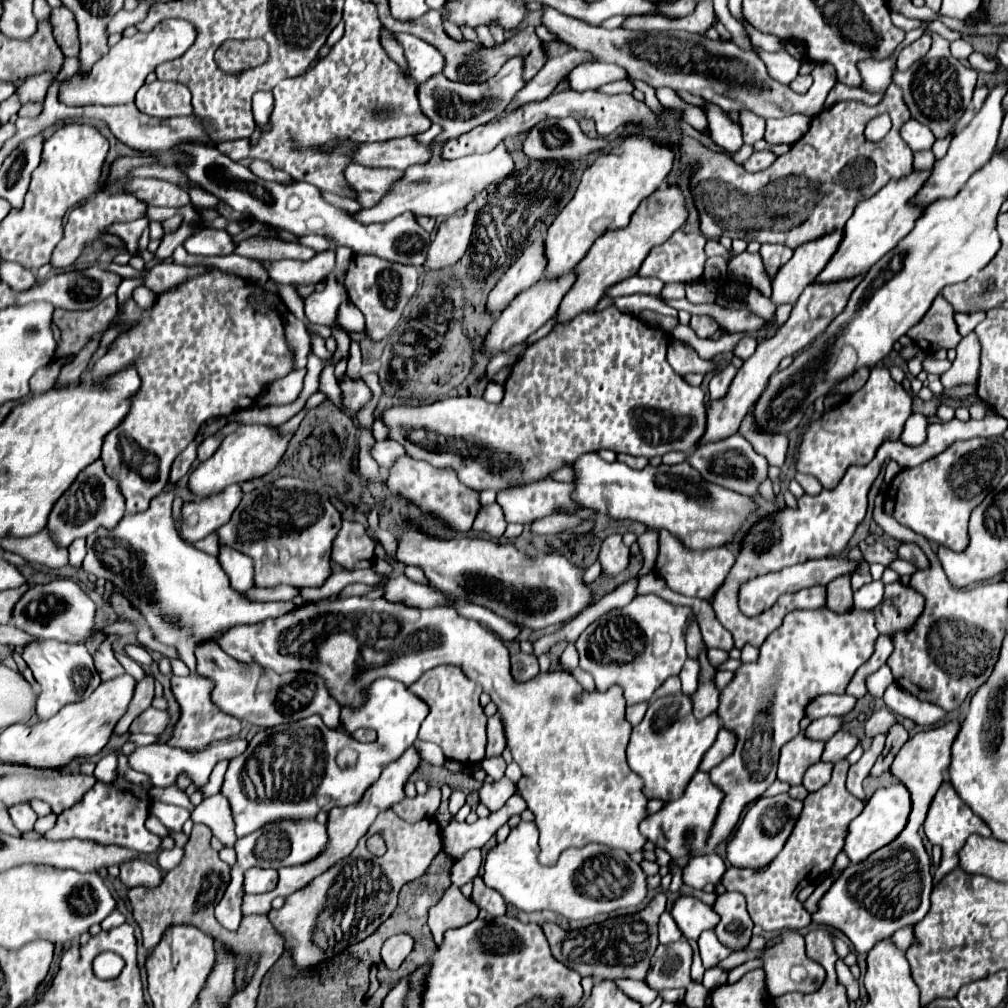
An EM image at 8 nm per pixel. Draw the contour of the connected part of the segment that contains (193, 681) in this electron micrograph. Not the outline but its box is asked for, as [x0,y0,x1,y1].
[170,675,242,751]

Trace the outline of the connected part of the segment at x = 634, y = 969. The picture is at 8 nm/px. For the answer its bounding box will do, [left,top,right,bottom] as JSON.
[544,891,666,981]

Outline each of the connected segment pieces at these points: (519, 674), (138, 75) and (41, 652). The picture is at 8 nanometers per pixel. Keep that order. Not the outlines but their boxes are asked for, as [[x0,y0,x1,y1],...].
[[512,653,538,681],[58,19,196,105],[22,641,100,721]]

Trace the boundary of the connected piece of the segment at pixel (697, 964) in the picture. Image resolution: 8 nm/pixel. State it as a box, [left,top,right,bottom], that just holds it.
[689,939,705,982]

